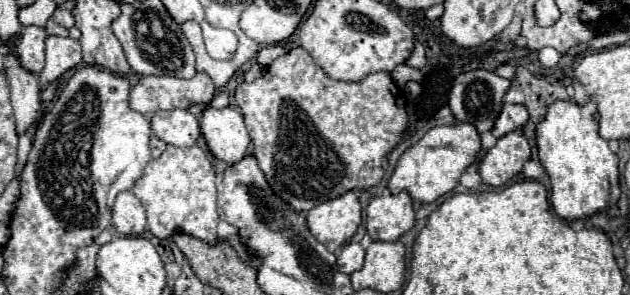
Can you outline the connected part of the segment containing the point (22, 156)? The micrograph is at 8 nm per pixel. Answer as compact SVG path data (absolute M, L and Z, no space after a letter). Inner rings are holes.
M31 126L31 130L27 130L27 134L23 134L23 138L19 138L19 162L17 162L17 176L23 170L23 164L27 160L27 154L31 150L31 136L35 132L35 126Z

